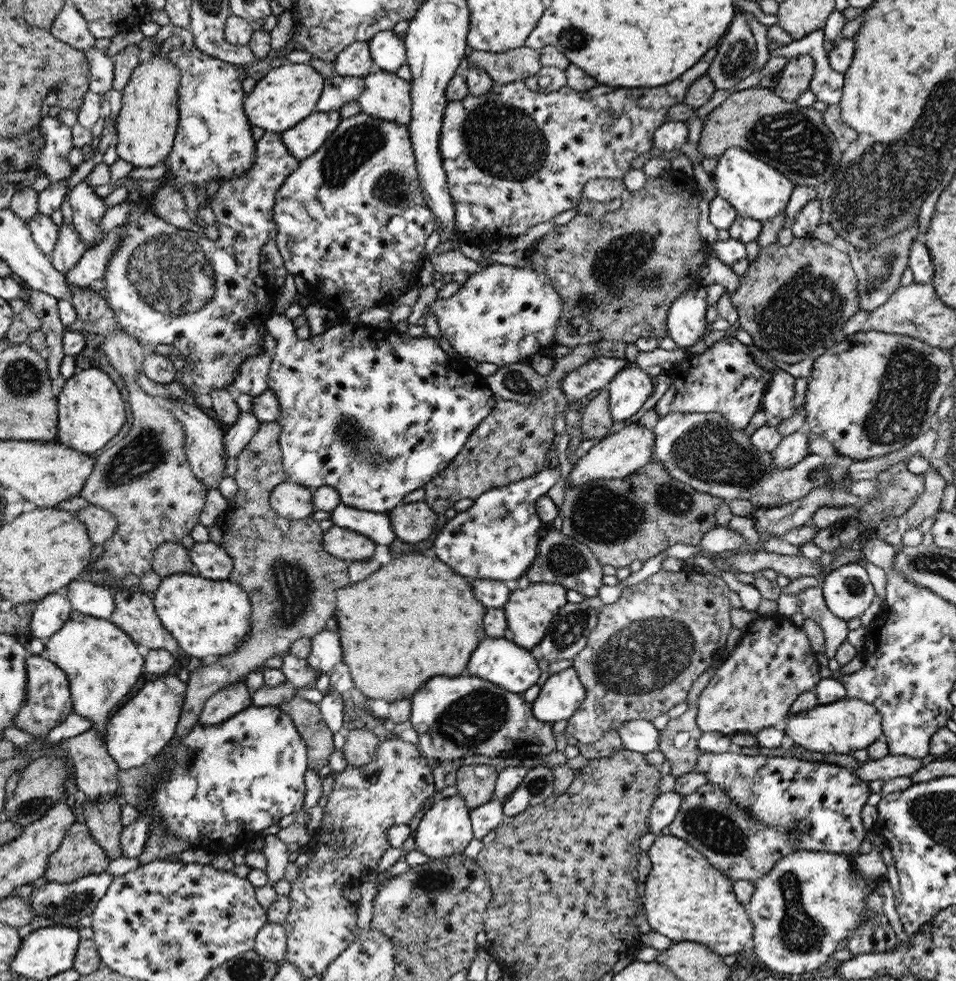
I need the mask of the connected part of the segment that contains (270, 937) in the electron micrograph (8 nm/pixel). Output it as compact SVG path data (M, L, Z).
M269 920L256 935L254 950L268 960L281 962L287 954L287 933L283 924Z

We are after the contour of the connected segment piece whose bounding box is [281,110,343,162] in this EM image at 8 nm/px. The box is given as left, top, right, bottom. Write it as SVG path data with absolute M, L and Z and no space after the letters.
M340 111L314 112L296 126L285 130L283 144L299 162L315 155L327 143L343 119Z

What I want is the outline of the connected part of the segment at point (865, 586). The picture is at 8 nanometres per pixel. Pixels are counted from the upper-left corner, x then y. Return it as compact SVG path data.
M847 563L827 574L821 584L826 606L844 621L859 618L872 604L873 589L864 563Z

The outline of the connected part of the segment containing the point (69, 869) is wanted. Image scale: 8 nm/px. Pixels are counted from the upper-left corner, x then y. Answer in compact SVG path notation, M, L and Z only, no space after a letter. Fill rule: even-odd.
M77 821L67 831L62 846L52 854L50 866L47 868L44 878L60 884L71 883L72 881L88 876L100 874L108 868L108 853L103 845L100 845L91 833L91 829L83 821Z

